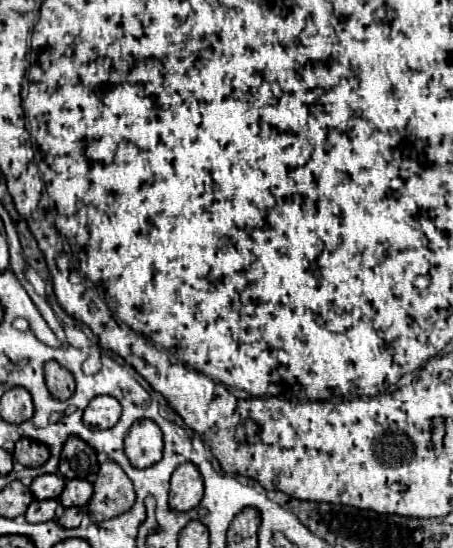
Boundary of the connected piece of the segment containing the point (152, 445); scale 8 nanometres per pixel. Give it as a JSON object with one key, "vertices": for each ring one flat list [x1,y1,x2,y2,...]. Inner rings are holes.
{"vertices":[[137,420,127,438,125,454,135,468,149,468,163,456,163,432,153,420]]}

